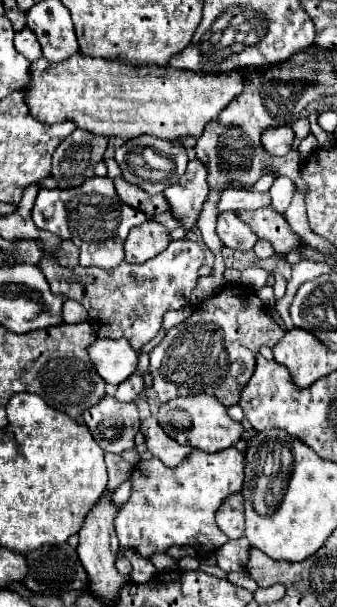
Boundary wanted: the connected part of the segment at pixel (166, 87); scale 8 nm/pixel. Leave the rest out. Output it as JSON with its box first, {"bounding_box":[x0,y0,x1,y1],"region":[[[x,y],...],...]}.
{"bounding_box":[24,54,244,140],"region":[[[78,54],[62,64],[50,64],[46,58],[34,60],[30,66],[30,84],[24,90],[30,114],[44,124],[72,120],[80,130],[100,136],[132,140],[148,134],[162,140],[178,140],[184,136],[202,136],[204,126],[216,120],[218,112],[242,94],[244,72],[210,74],[170,66],[130,68],[120,62]]]}

